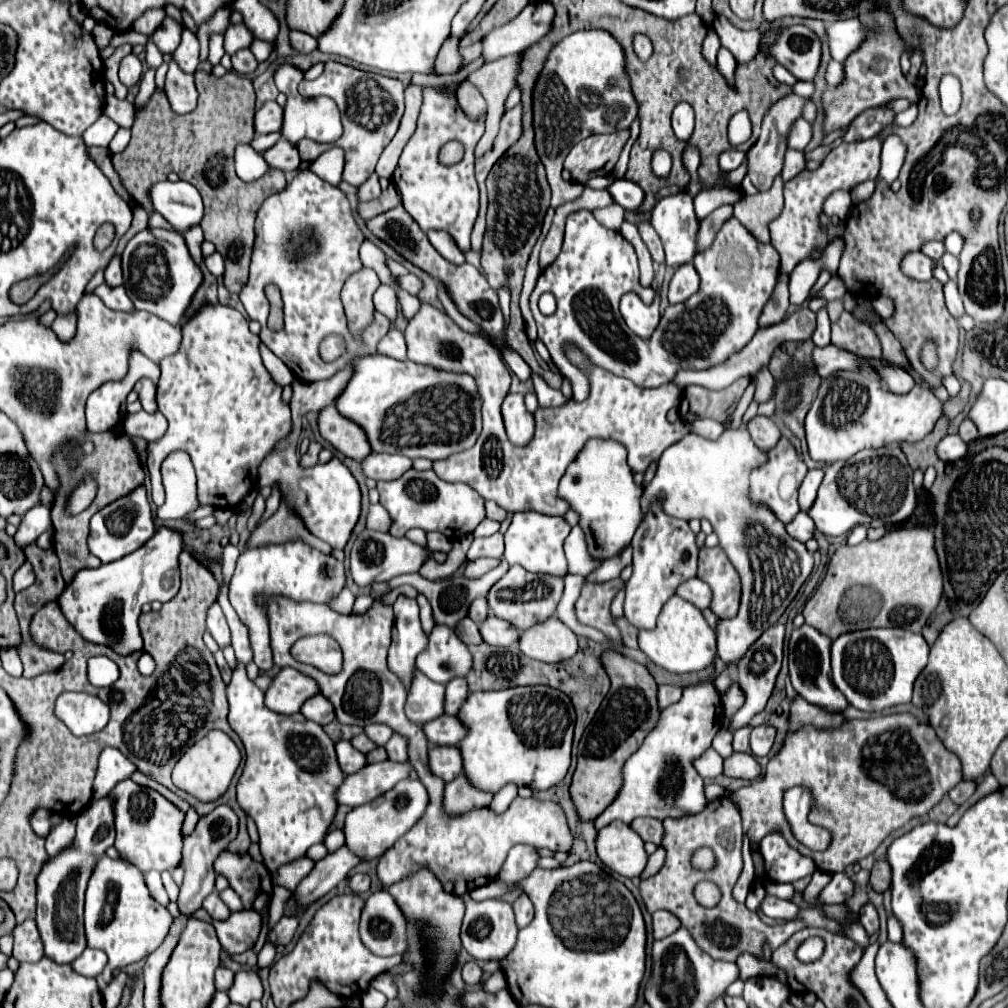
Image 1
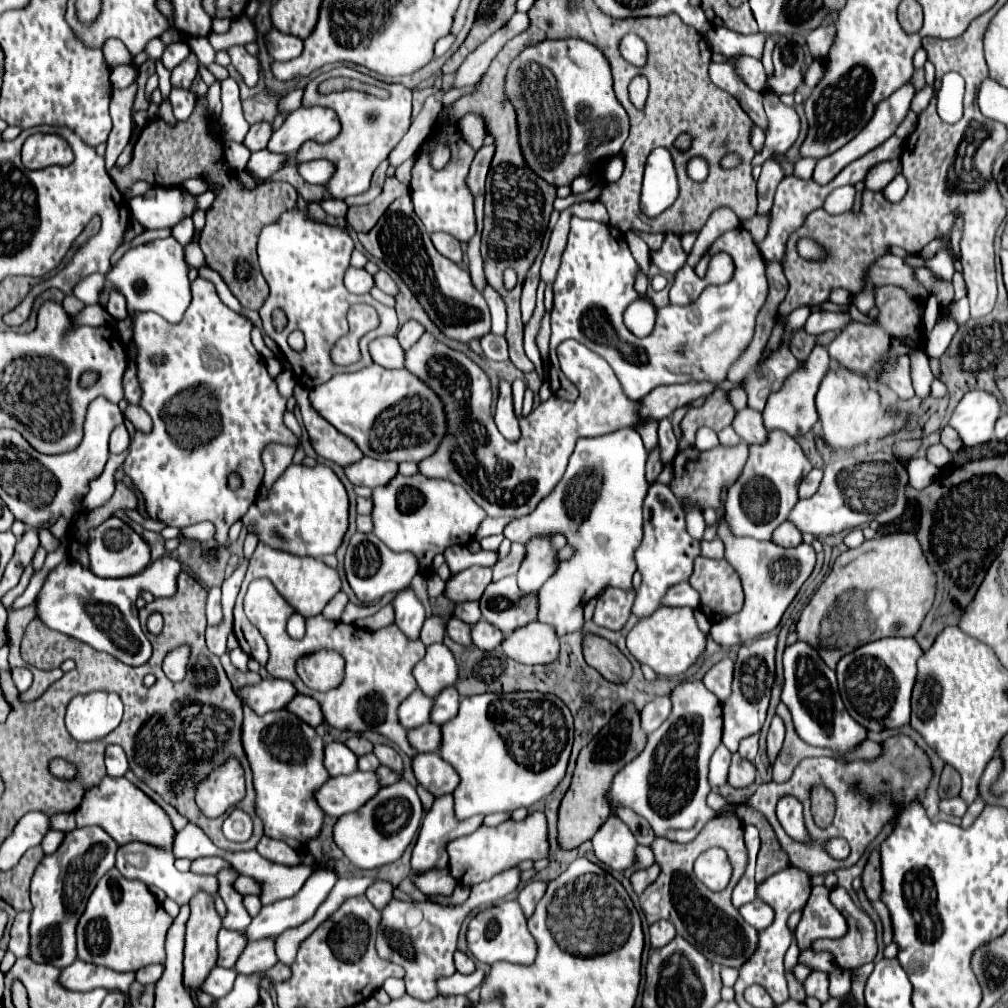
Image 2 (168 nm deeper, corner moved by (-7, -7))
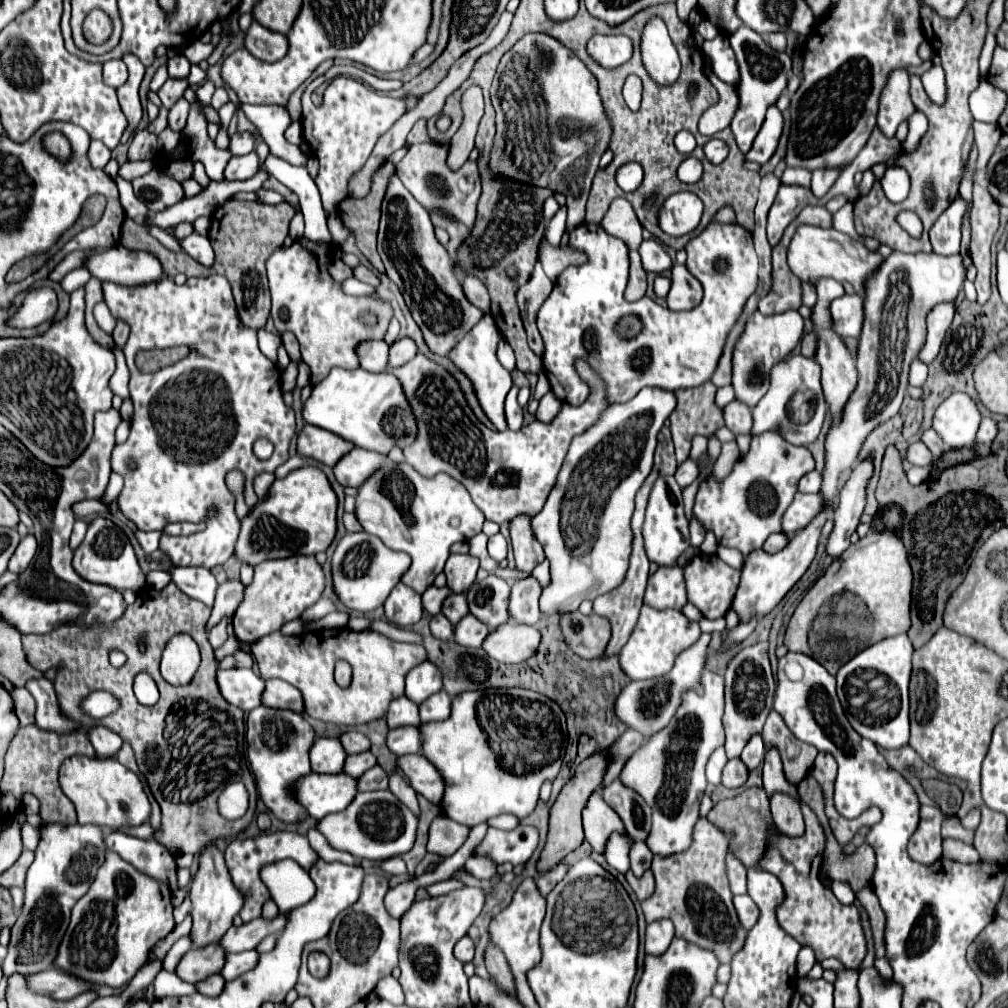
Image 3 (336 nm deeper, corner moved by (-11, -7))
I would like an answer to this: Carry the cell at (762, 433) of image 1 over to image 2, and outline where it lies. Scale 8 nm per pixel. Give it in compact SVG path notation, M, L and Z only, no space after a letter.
M752 408L740 410L736 414L732 426L738 432L738 436L748 444L766 444L766 440L768 440L768 430L764 428L762 414Z

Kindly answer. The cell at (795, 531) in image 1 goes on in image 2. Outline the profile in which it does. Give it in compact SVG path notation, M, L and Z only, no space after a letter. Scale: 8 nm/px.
M784 522L782 526L778 526L778 530L774 532L772 540L778 542L780 546L784 546L784 548L792 548L792 546L798 546L798 544L804 542L802 540L802 532L792 522Z

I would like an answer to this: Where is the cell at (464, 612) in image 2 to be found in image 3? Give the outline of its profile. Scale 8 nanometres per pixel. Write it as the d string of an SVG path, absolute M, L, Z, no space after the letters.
M450 594L450 596L442 602L442 614L444 614L452 624L458 624L458 622L468 614L466 596L464 596L464 594Z

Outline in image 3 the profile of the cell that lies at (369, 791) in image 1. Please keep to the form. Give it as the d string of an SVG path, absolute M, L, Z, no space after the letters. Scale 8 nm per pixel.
M310 772L292 784L294 800L320 820L326 814L344 810L356 796L356 780L348 774L316 774Z

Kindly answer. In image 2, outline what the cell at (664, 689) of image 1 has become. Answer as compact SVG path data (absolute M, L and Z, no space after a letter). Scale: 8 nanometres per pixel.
M656 696L650 704L642 708L642 728L650 734L654 732L672 712L672 702L670 696Z

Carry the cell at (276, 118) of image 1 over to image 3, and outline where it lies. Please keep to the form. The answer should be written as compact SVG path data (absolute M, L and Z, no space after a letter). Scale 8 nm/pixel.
M236 132L230 136L230 146L228 146L228 152L232 156L244 156L248 152L252 152L256 146L256 138L248 132Z

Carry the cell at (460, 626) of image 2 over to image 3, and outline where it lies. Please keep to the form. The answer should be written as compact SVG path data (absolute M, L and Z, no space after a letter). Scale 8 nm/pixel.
M436 614L430 620L430 632L438 640L450 640L454 634L454 626L448 622L448 618L444 614Z

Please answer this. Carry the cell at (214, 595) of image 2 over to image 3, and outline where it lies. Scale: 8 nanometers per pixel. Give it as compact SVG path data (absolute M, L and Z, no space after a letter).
M172 566L168 570L168 574L170 574L172 582L184 594L188 594L190 598L196 598L212 608L218 582L210 570L196 568L196 566Z

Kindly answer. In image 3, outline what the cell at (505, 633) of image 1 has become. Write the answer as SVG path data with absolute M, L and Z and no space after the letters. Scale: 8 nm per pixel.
M466 614L466 616L454 626L454 640L456 640L460 646L480 648L488 632L490 632L490 630L486 628L486 624L478 622L478 618L474 618L472 614Z

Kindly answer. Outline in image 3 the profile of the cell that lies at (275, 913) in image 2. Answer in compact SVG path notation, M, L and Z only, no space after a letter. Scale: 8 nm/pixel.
M278 914L274 920L264 920L256 918L254 922L242 924L242 926L232 926L220 940L218 944L224 948L226 954L230 952L244 952L244 950L254 950L260 940L268 934L278 934L286 922L286 914Z

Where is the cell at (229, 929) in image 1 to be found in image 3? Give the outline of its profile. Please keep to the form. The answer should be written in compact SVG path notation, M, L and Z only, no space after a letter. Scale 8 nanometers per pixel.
M208 944L204 948L192 948L190 952L186 952L178 966L176 966L176 974L190 984L196 984L200 980L204 980L206 976L218 972L222 968L222 962L226 960L226 956L222 954L222 950L218 950L218 944Z

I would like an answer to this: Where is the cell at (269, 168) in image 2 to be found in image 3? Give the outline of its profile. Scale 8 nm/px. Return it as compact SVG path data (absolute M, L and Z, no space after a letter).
M250 152L246 156L232 156L224 168L226 180L248 180L258 172L258 154Z

